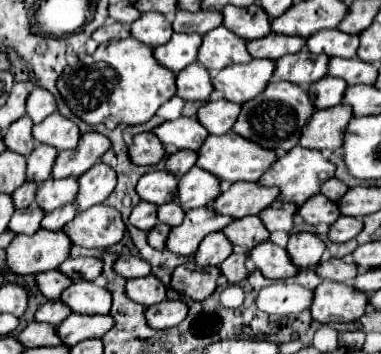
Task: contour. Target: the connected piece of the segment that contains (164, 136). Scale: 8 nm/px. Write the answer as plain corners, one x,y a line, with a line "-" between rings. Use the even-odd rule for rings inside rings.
178,118
160,124
158,128
152,130
164,144
172,144
178,150
188,148
188,150
198,150
200,144
210,136
208,130
196,120
196,118

